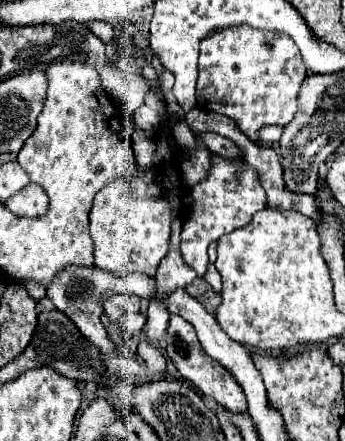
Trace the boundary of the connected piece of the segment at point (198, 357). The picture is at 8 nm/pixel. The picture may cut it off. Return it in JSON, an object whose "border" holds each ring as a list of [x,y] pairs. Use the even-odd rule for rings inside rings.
{"border":[[[172,314],[166,332],[168,332],[166,354],[174,362],[174,366],[182,374],[182,378],[190,380],[194,386],[198,386],[202,390],[202,394],[206,398],[216,400],[228,412],[232,412],[232,414],[246,414],[246,396],[244,396],[240,384],[232,378],[232,374],[228,374],[228,370],[224,370],[224,366],[220,366],[216,360],[212,360],[210,356],[206,356],[206,352],[202,350],[198,338],[196,338],[196,332],[194,332],[192,324],[186,322],[182,316]]]}

